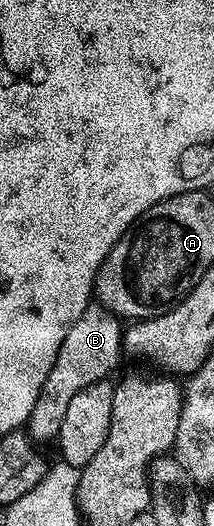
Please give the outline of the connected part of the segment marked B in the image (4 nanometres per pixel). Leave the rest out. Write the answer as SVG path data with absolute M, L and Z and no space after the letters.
M90 306L70 326L62 346L58 350L58 358L46 378L42 382L42 390L38 400L34 402L34 410L30 410L30 418L26 432L33 441L55 441L60 434L62 418L70 407L70 402L78 390L90 386L96 380L108 380L115 370L116 363L122 360L122 324L121 321L103 306Z

